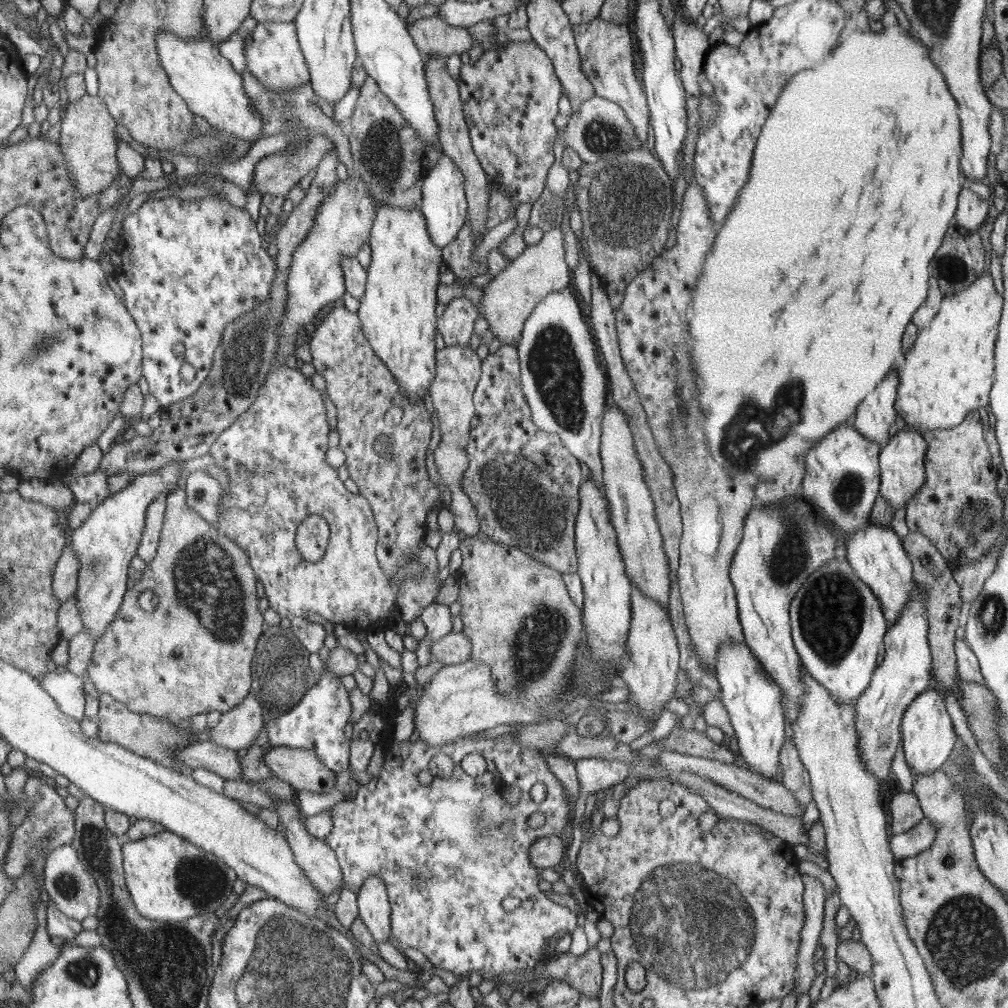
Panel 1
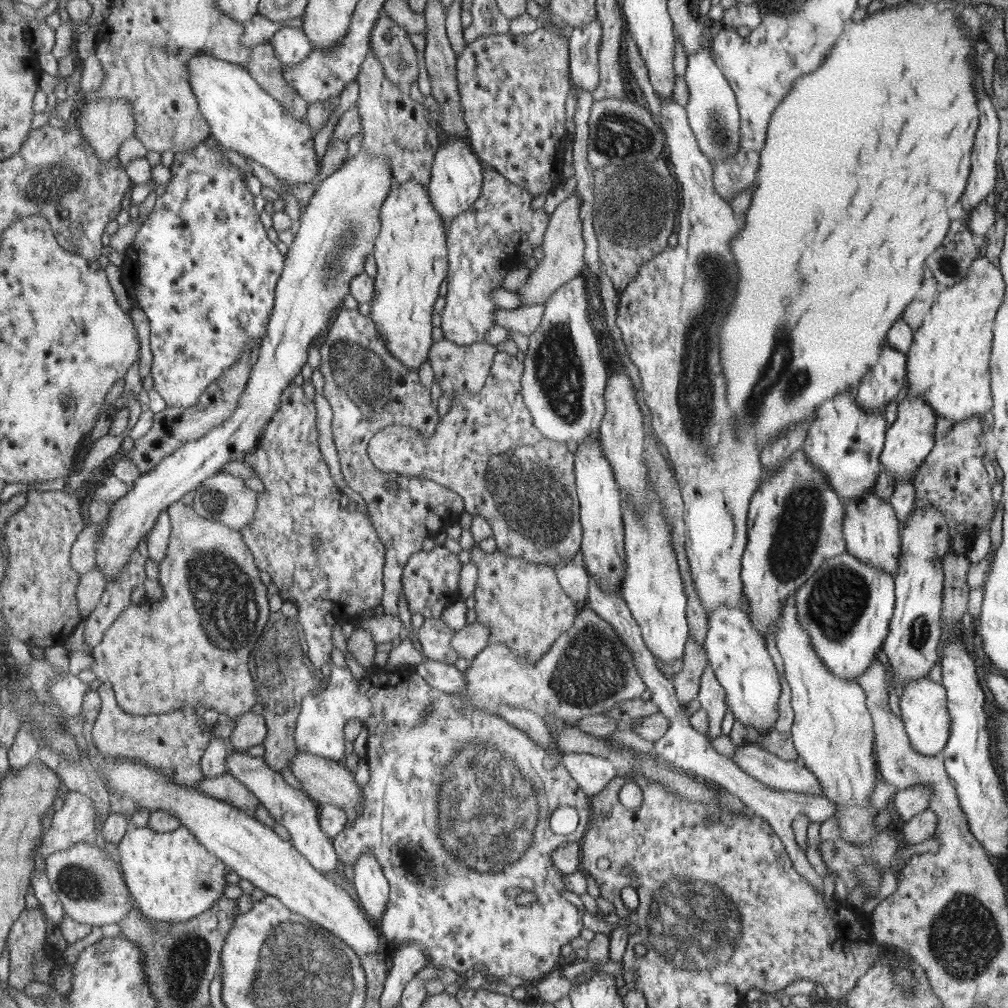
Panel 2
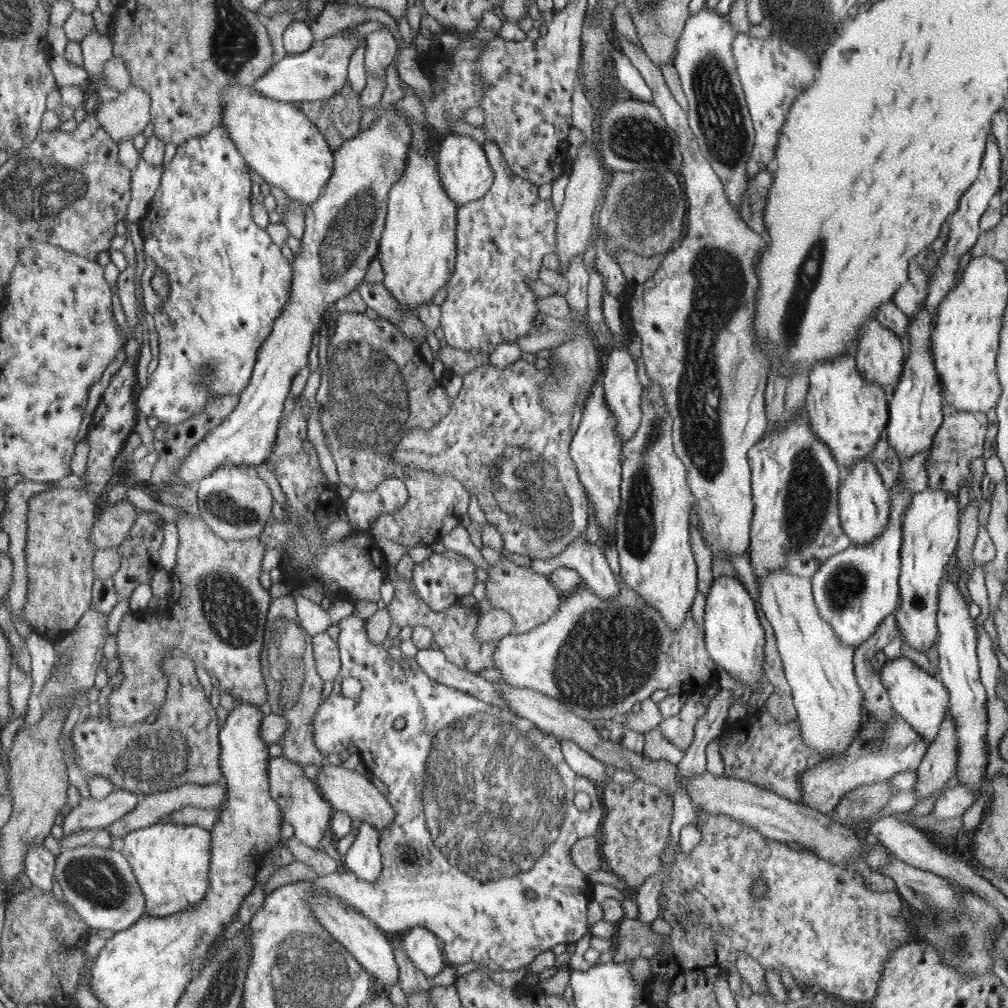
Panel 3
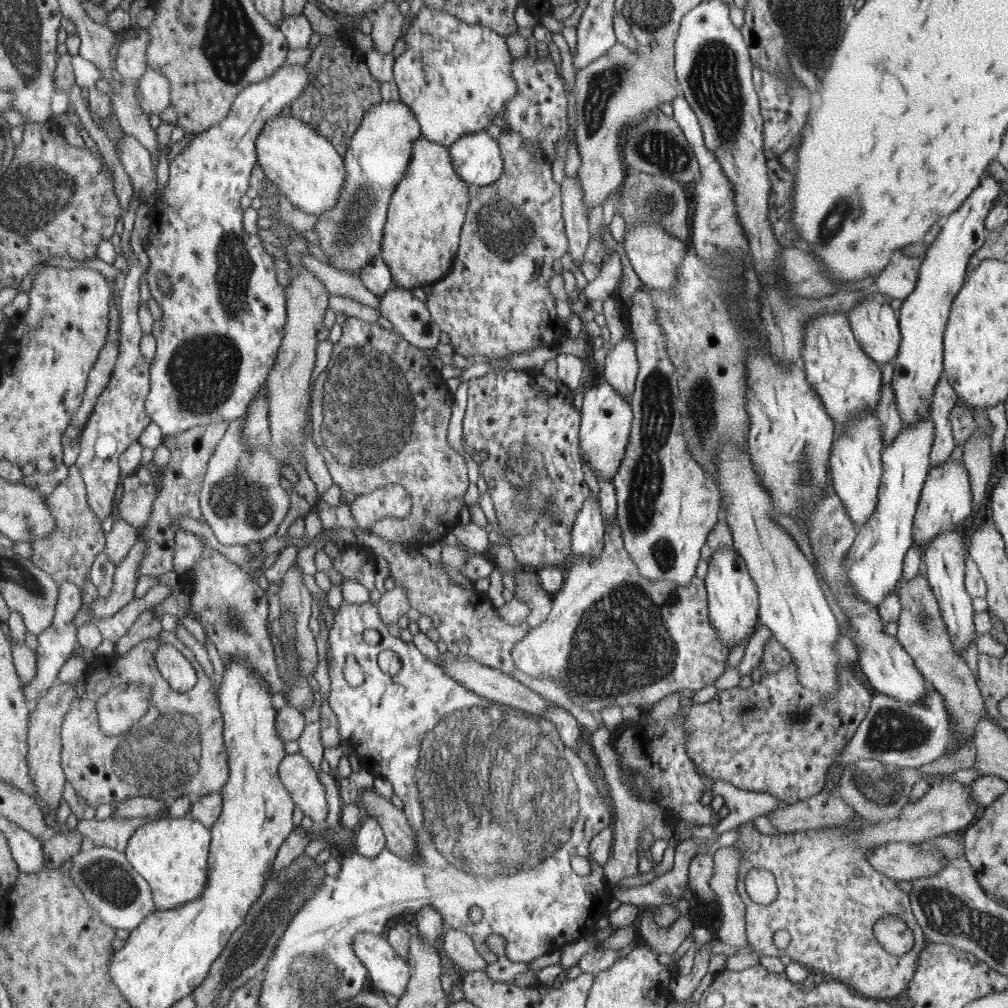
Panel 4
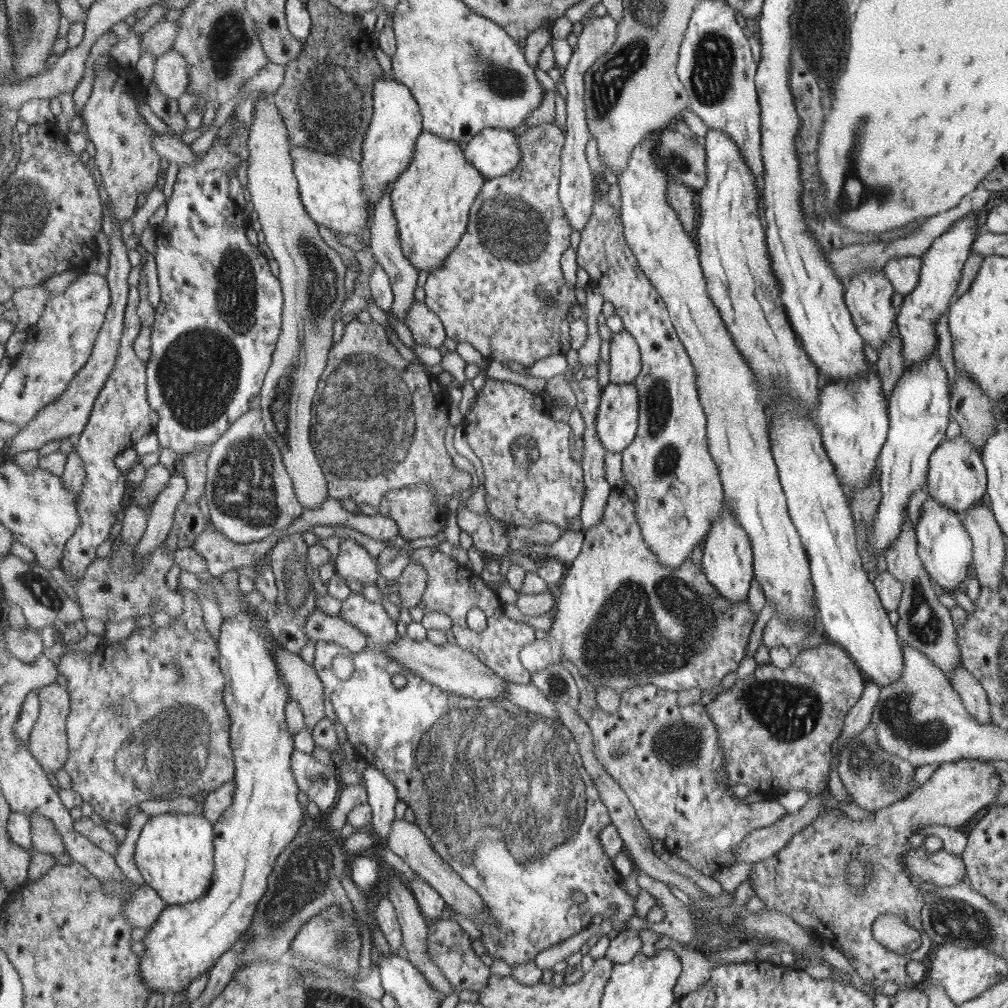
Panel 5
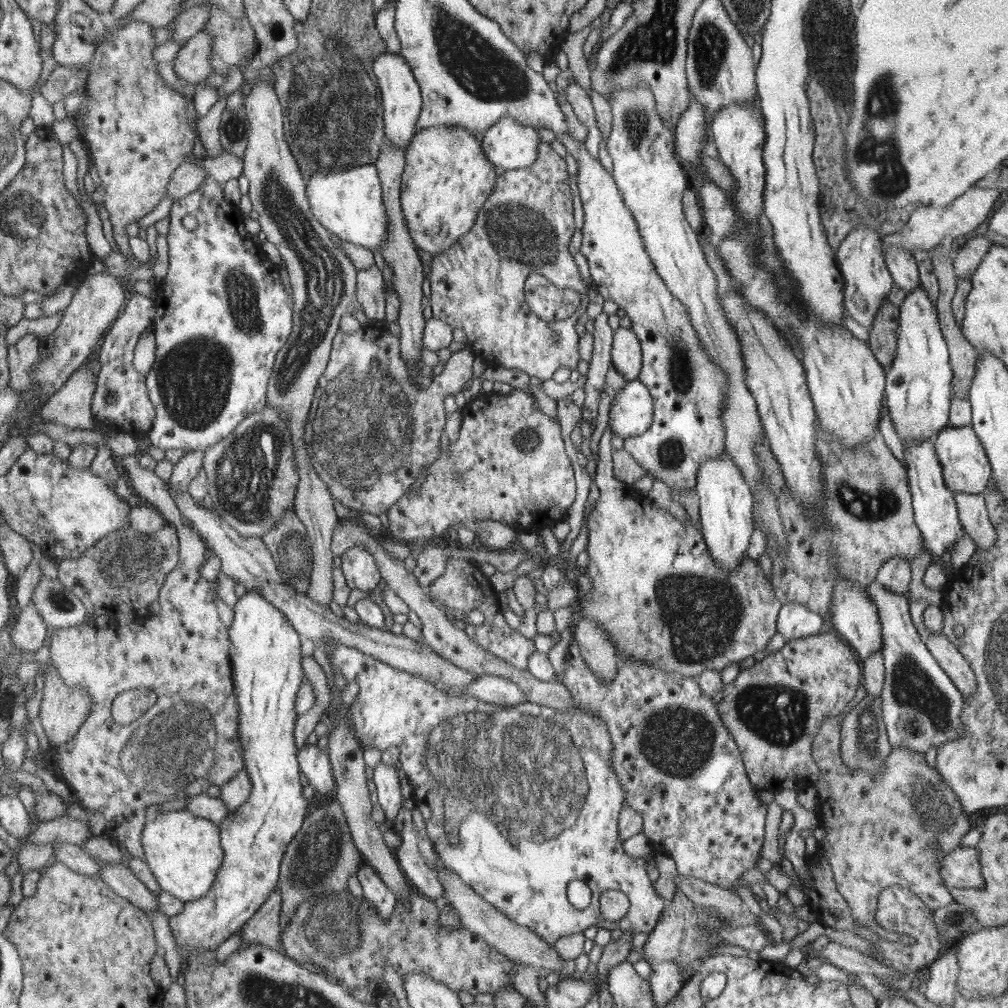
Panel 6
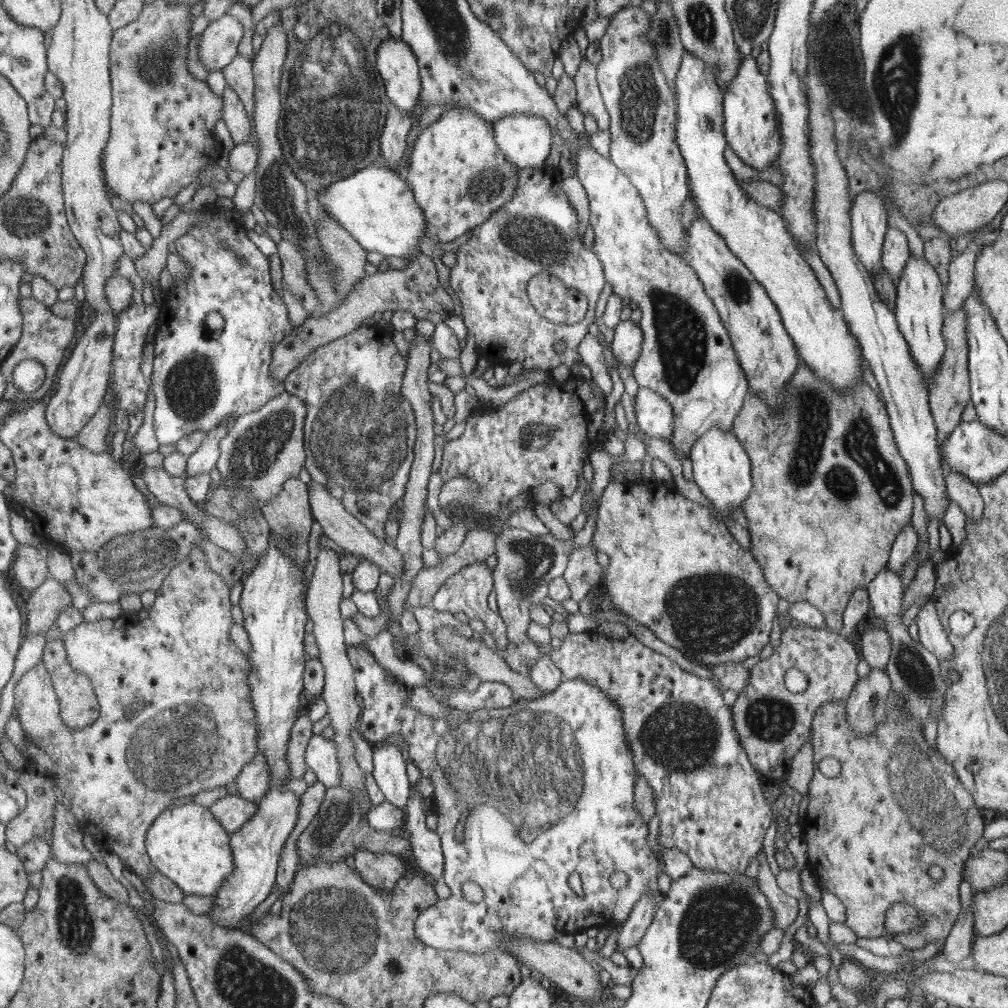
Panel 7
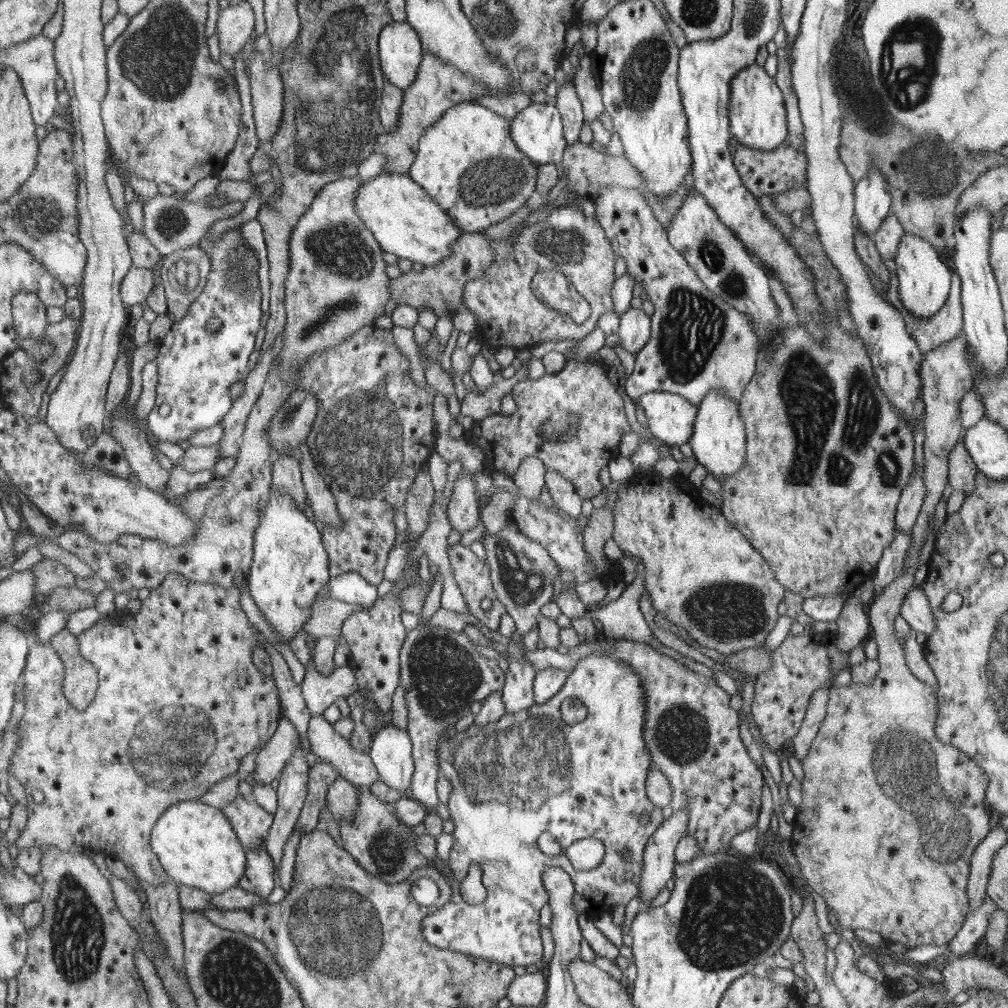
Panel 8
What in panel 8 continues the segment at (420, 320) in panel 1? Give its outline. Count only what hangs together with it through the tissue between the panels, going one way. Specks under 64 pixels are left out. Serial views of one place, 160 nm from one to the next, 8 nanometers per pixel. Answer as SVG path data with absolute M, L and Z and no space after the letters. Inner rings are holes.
M464 101L446 112L419 140L418 158L411 164L409 176L421 185L464 233L481 233L485 228L504 224L509 216L516 216L520 208L532 200L540 188L540 165L532 162L519 149L511 135L511 122L500 114L476 103Z

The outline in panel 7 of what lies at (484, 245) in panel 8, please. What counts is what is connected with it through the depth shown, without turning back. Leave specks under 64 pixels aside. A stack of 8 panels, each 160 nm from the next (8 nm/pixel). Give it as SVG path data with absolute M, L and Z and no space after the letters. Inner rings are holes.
M421 252L404 270L378 271L371 276L367 275L362 283L356 285L355 291L348 296L348 299L330 314L322 316L321 319L307 318L302 326L298 326L292 335L288 335L274 348L271 376L284 383L287 376L295 372L306 357L318 347L328 345L363 326L363 321L371 318L376 312L398 310L410 311L418 321L427 319L434 322L435 326L444 323L454 314L453 301L438 285L437 270L432 256L426 256Z

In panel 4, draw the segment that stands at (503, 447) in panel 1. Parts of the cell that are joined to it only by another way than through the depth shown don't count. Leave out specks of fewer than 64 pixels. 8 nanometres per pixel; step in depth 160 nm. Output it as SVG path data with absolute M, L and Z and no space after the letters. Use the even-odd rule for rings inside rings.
M526 369L511 370L507 373L493 371L486 373L482 377L470 379L467 382L469 384L468 406L463 418L463 438L475 452L483 454L480 472L482 472L487 481L498 522L506 534L506 541L518 555L518 560L521 563L536 566L564 567L570 559L568 551L571 548L571 532L574 530L575 519L578 518L578 514L588 498L588 492L590 492L590 488L584 484L582 464L580 464L580 458L578 458L578 424L570 424L568 420L564 424L564 418L560 418L560 414L564 410L564 406L560 406L560 404L568 404L568 396L573 396L574 392L570 392L560 381L546 381L539 371Z

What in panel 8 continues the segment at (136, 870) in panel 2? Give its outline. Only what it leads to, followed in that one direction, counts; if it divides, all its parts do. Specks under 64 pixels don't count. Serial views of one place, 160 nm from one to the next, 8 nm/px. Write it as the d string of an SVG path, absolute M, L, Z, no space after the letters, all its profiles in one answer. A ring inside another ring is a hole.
M200 800L169 807L151 830L151 847L170 880L206 894L227 892L239 885L246 874L246 849L231 822L220 809Z

